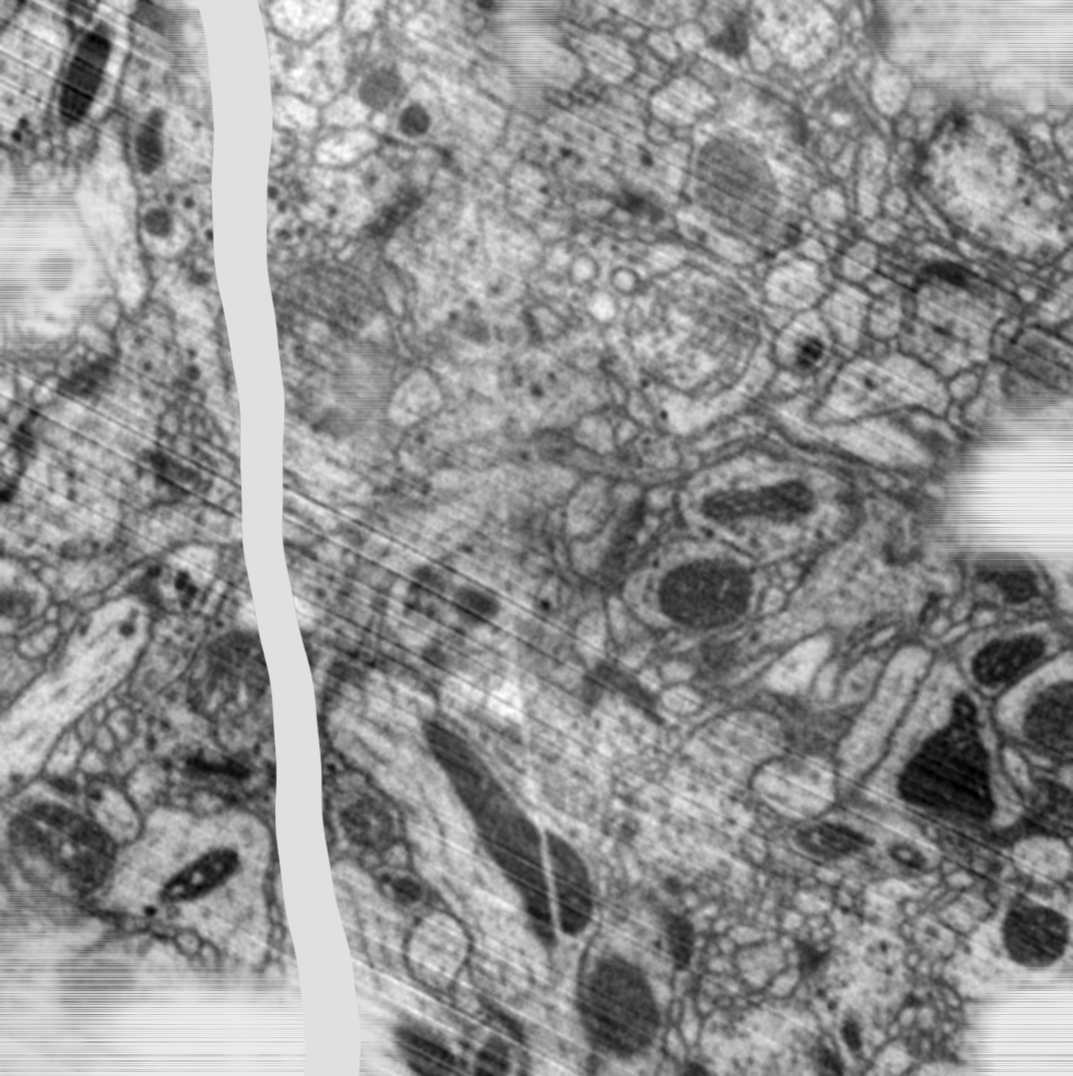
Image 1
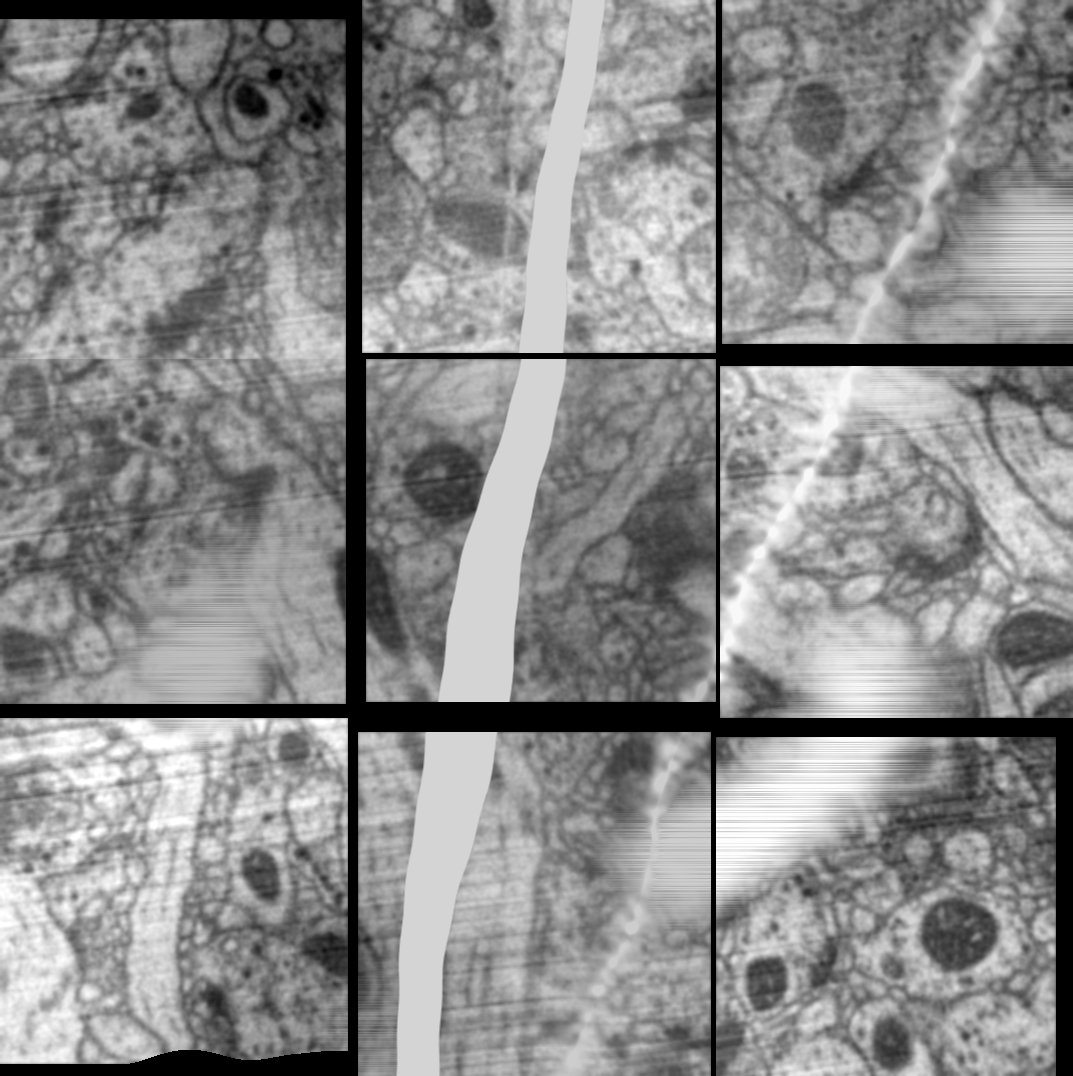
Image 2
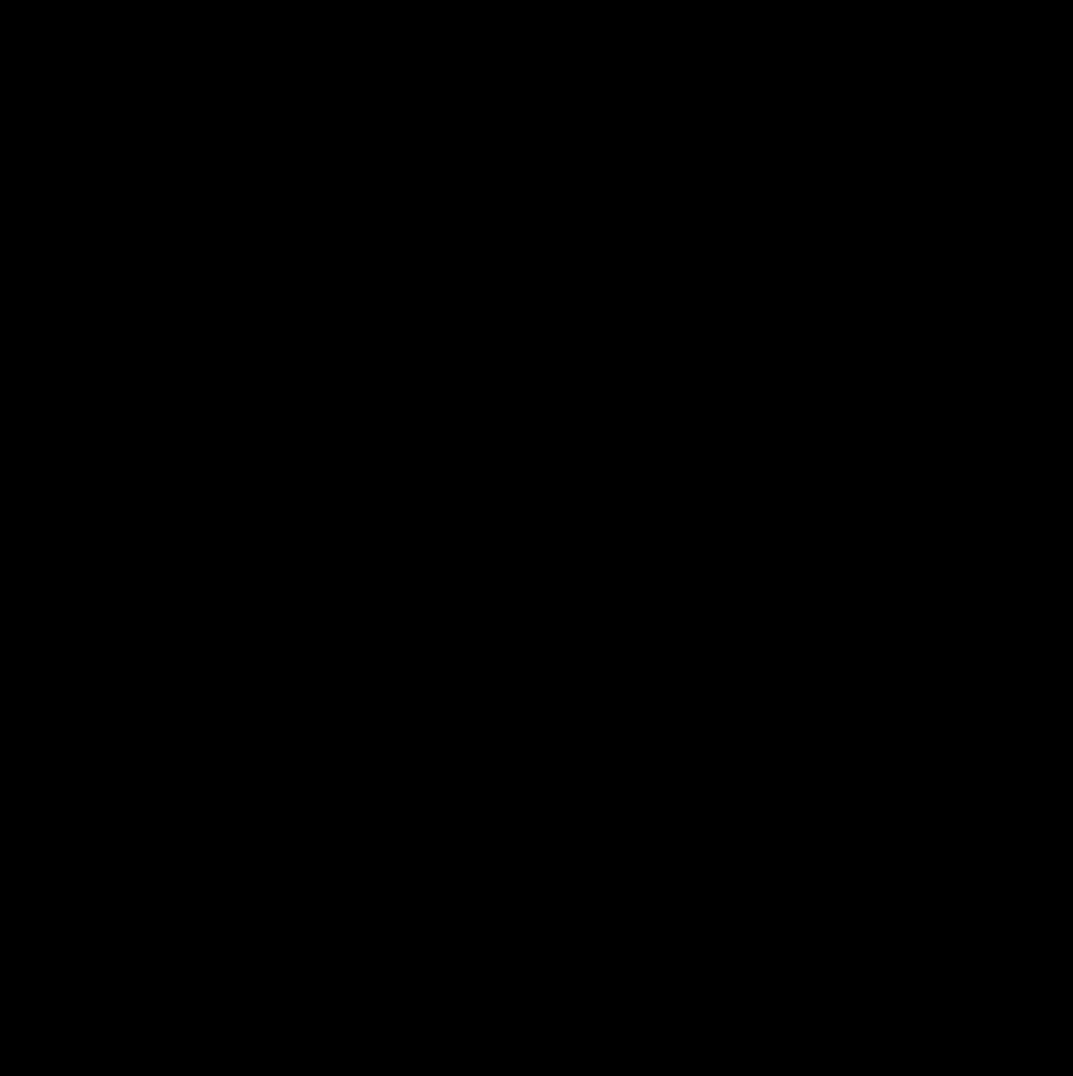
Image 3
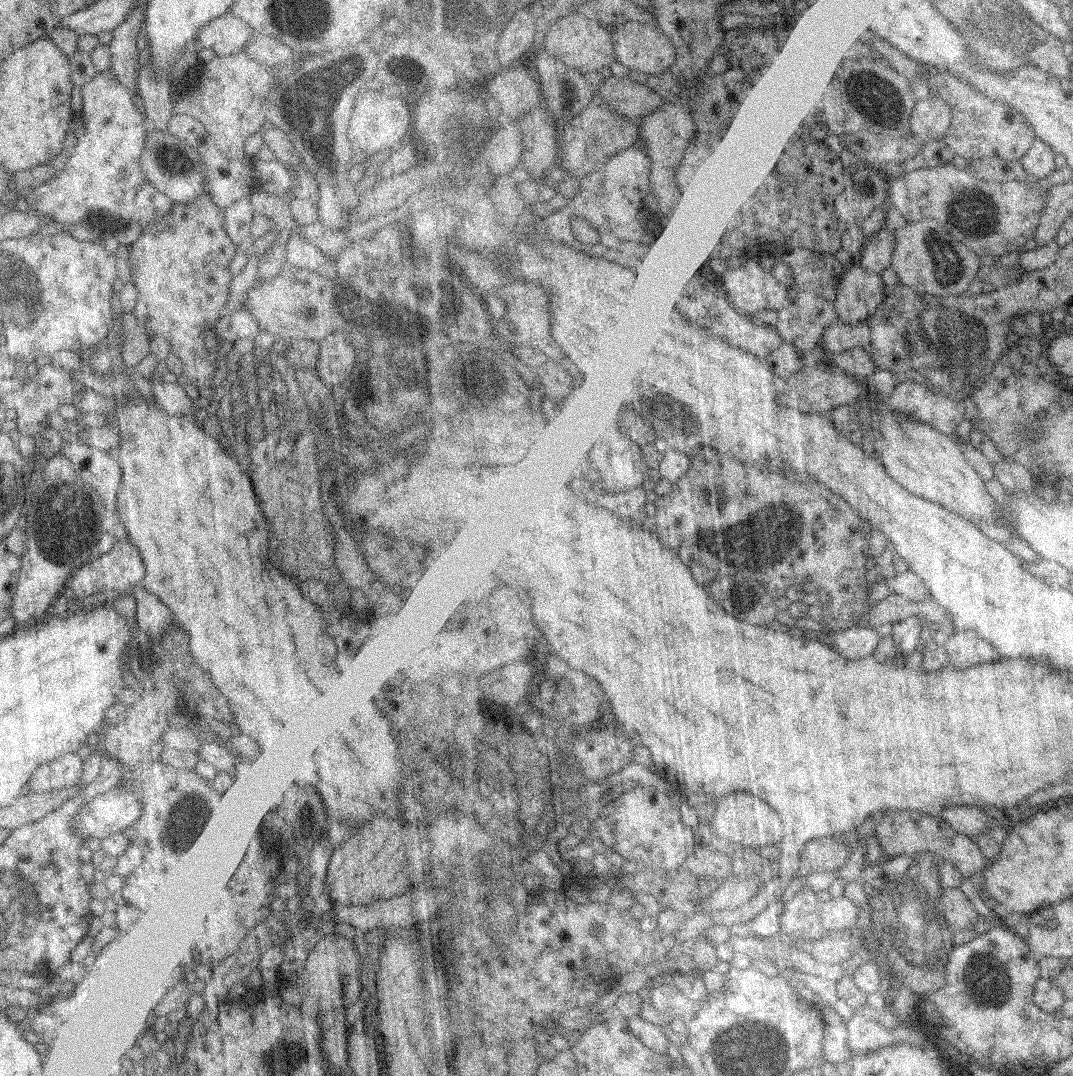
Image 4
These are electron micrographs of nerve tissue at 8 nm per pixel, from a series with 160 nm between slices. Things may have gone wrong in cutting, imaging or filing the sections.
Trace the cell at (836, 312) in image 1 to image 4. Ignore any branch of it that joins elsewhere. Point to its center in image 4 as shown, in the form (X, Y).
(862, 296)

